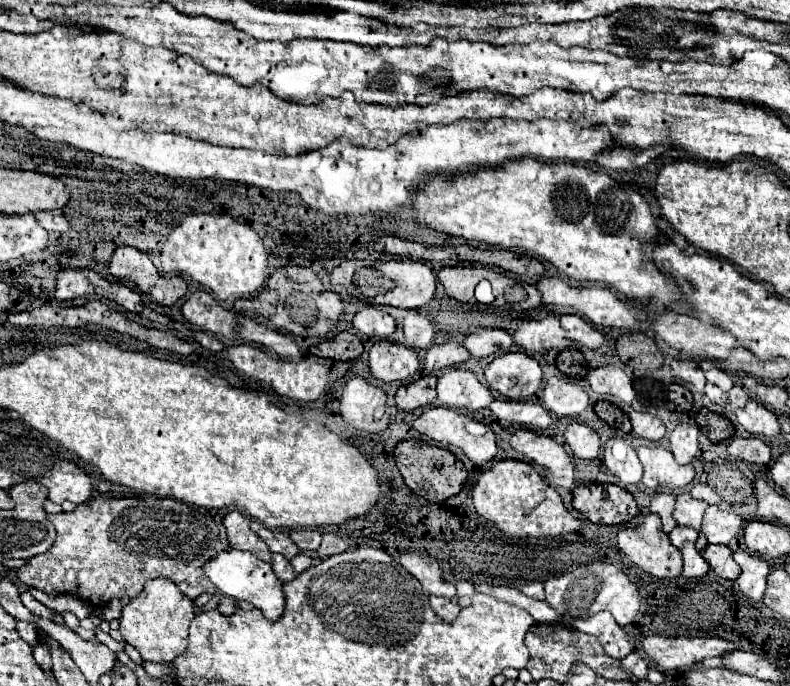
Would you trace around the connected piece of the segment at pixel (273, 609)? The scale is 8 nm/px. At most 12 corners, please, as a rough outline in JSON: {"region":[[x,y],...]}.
{"region":[[242,550],[220,552],[202,570],[220,590],[282,618],[282,582]]}

